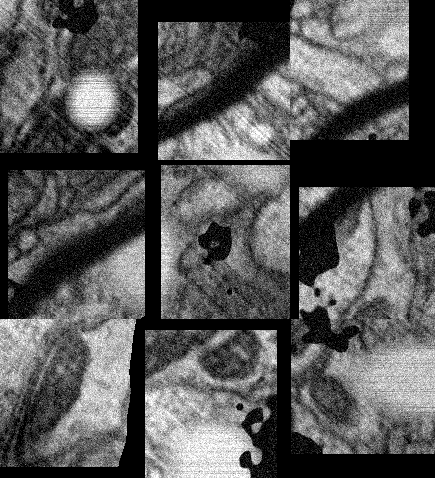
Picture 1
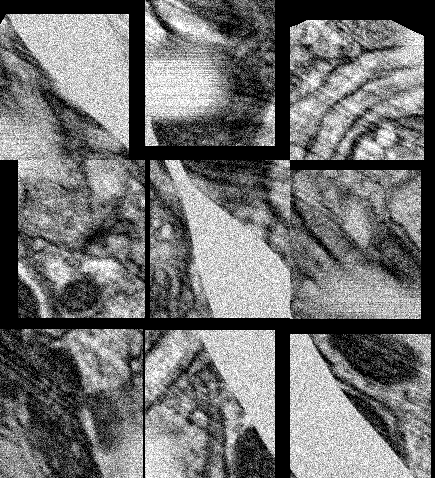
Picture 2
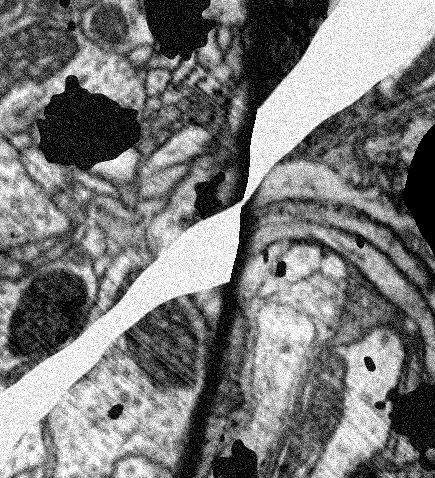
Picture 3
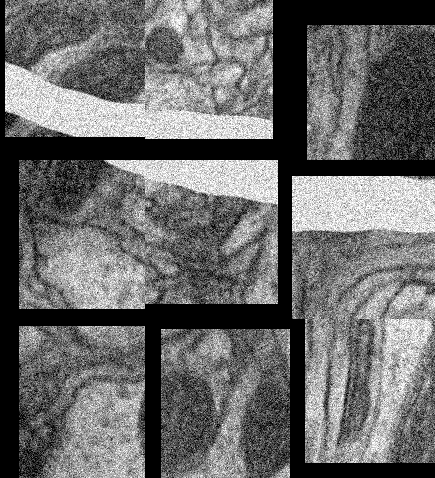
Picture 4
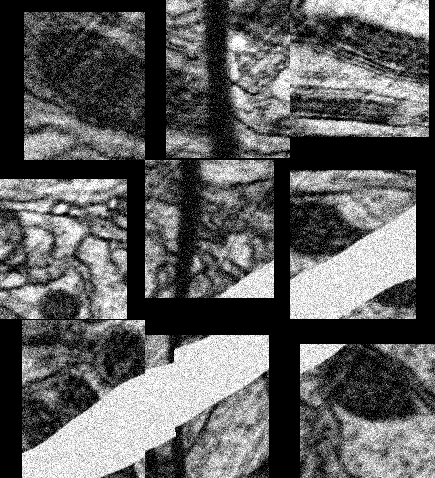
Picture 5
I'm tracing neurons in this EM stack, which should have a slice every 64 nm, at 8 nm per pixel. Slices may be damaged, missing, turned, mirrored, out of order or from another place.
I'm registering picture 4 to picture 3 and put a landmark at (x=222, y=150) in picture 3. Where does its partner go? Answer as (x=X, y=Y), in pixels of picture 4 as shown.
(x=300, y=245)

